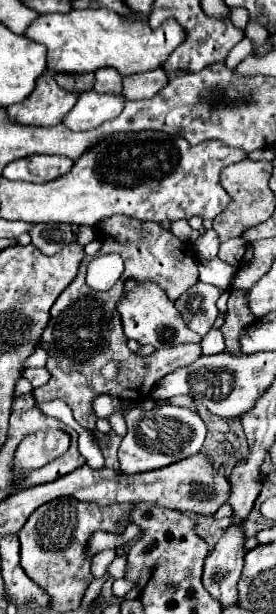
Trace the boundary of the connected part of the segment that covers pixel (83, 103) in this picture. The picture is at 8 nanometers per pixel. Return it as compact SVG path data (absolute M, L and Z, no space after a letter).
M82 92L80 100L76 102L76 108L72 108L72 112L68 112L68 116L64 118L64 124L68 128L74 128L74 132L98 128L100 124L118 118L124 110L124 104L126 98L114 92Z

